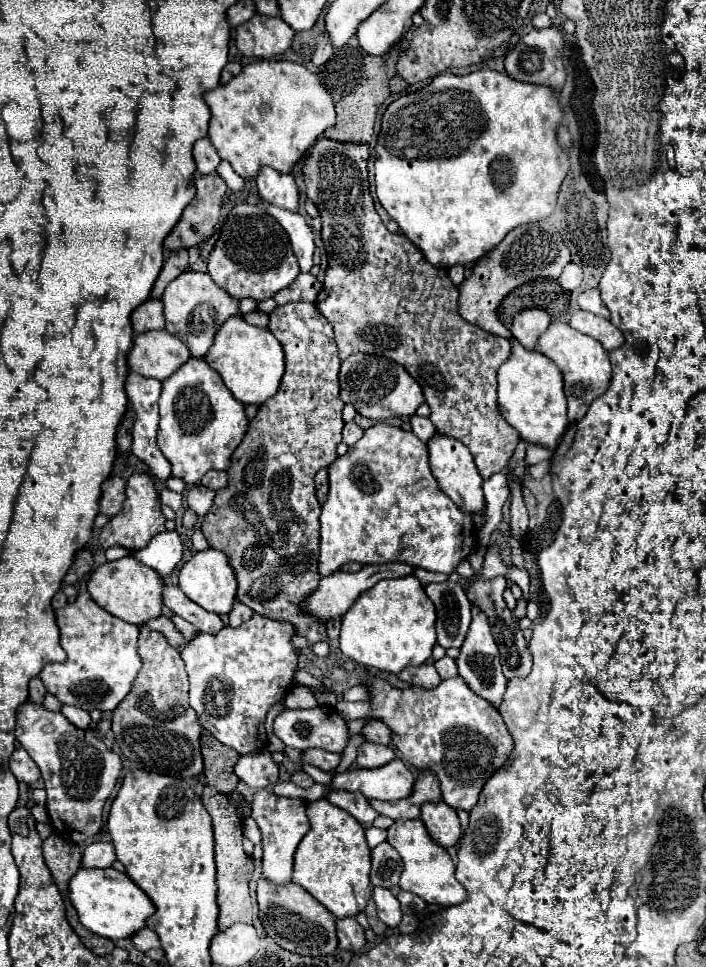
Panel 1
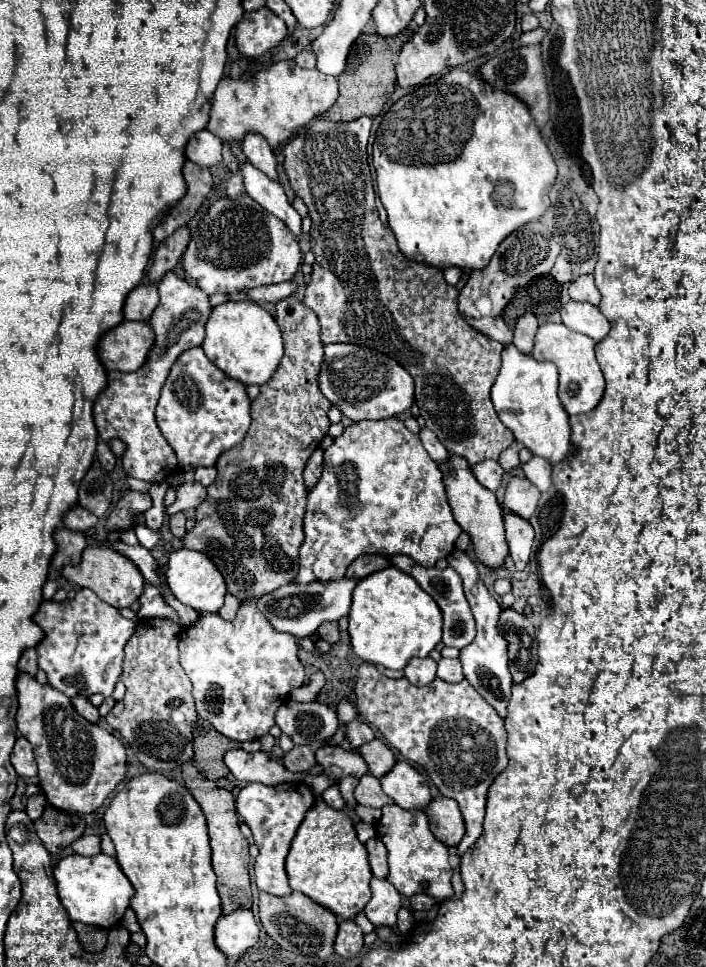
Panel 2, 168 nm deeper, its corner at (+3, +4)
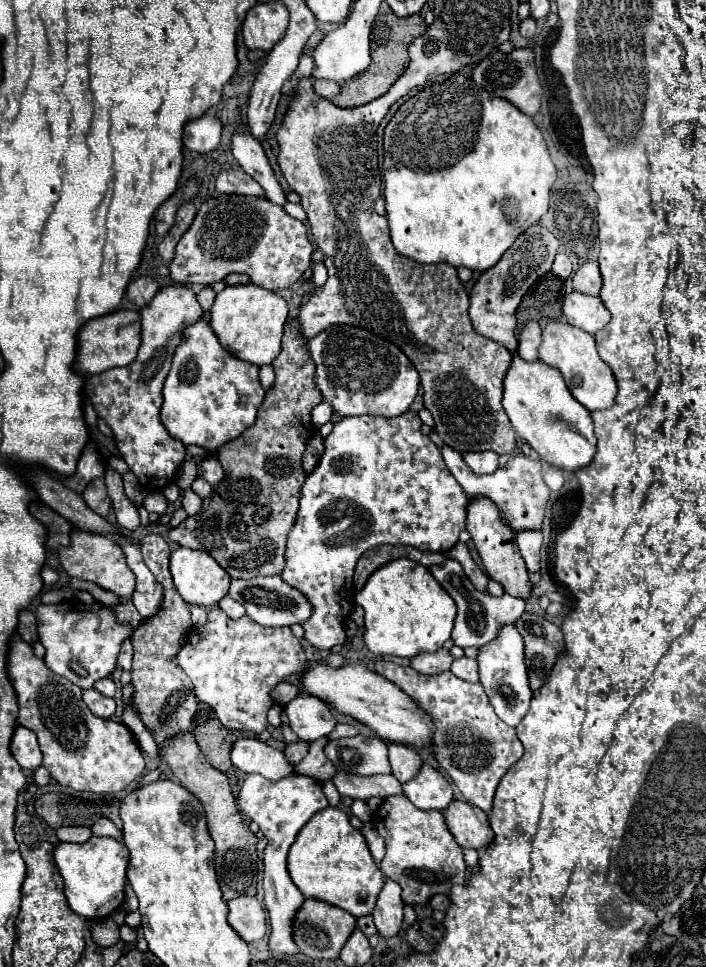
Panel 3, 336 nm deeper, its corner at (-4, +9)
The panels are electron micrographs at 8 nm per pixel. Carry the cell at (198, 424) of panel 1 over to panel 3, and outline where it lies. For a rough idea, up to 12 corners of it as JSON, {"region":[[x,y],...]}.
{"region":[[206,318],[184,328],[160,416],[212,452],[250,428],[258,366]]}

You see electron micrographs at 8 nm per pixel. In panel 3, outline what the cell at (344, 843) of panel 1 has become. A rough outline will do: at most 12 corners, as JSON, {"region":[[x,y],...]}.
{"region":[[340,808],[312,816],[288,852],[306,898],[356,918],[384,874]]}

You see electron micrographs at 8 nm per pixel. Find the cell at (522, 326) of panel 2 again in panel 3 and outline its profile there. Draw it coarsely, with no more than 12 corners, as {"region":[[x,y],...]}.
{"region":[[528,322],[520,334],[518,356],[538,360],[540,326]]}

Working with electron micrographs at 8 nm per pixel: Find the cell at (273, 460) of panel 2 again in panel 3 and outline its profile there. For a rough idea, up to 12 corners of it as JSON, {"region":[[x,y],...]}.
{"region":[[288,320],[256,424],[172,528],[232,578],[274,576],[322,402]]}

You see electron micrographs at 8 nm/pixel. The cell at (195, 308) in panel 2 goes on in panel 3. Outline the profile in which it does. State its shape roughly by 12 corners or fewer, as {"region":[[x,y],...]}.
{"region":[[186,286],[140,310],[132,364],[88,376],[86,396],[146,492],[186,448],[160,422],[182,330],[204,316]]}

